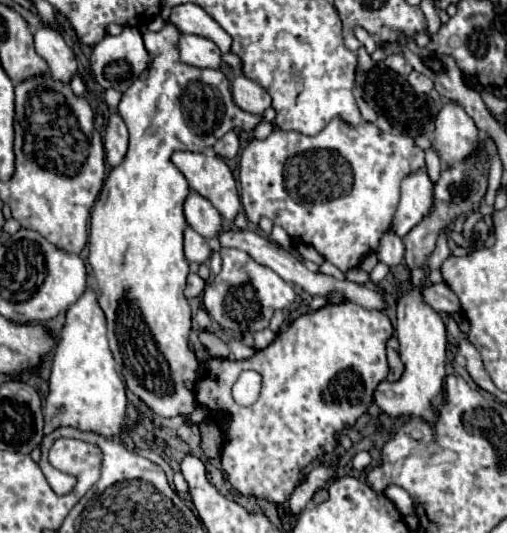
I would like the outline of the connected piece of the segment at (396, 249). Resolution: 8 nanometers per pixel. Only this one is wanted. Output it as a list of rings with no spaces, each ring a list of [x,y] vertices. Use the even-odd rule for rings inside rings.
[[[387,232],[381,238],[381,244],[377,248],[377,258],[379,262],[387,264],[389,268],[395,268],[401,260],[403,260],[403,246],[401,246],[401,238],[395,232]]]

